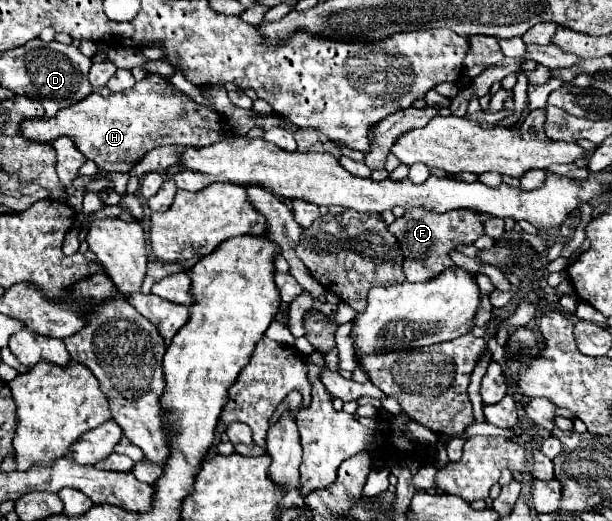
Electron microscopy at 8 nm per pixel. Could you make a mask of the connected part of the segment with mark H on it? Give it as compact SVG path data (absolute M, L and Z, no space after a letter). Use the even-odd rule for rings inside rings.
M147 75L133 89L121 91L117 95L101 97L91 93L85 101L61 109L55 117L27 119L21 125L23 137L53 143L57 137L73 137L77 149L91 161L97 163L101 171L121 171L127 173L139 159L143 159L151 149L159 145L213 145L227 137L227 127L223 125L219 113L201 103L195 103L189 95L177 91L165 77Z

